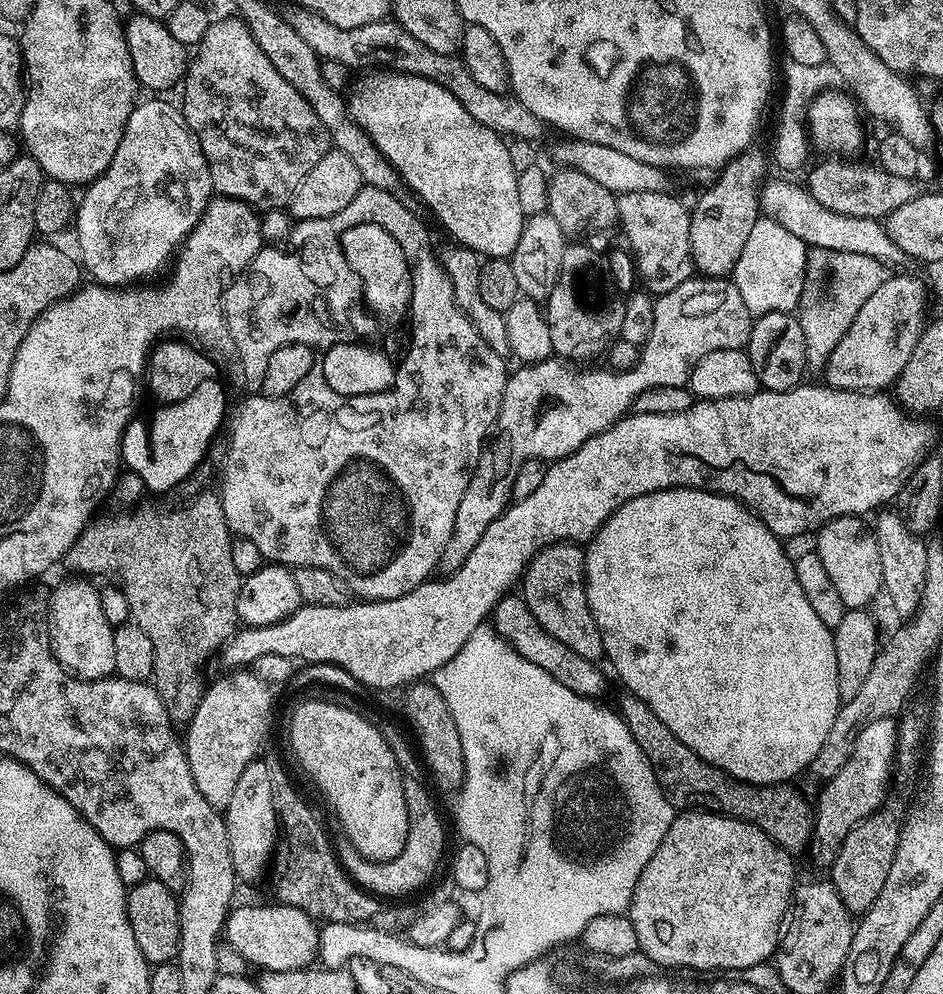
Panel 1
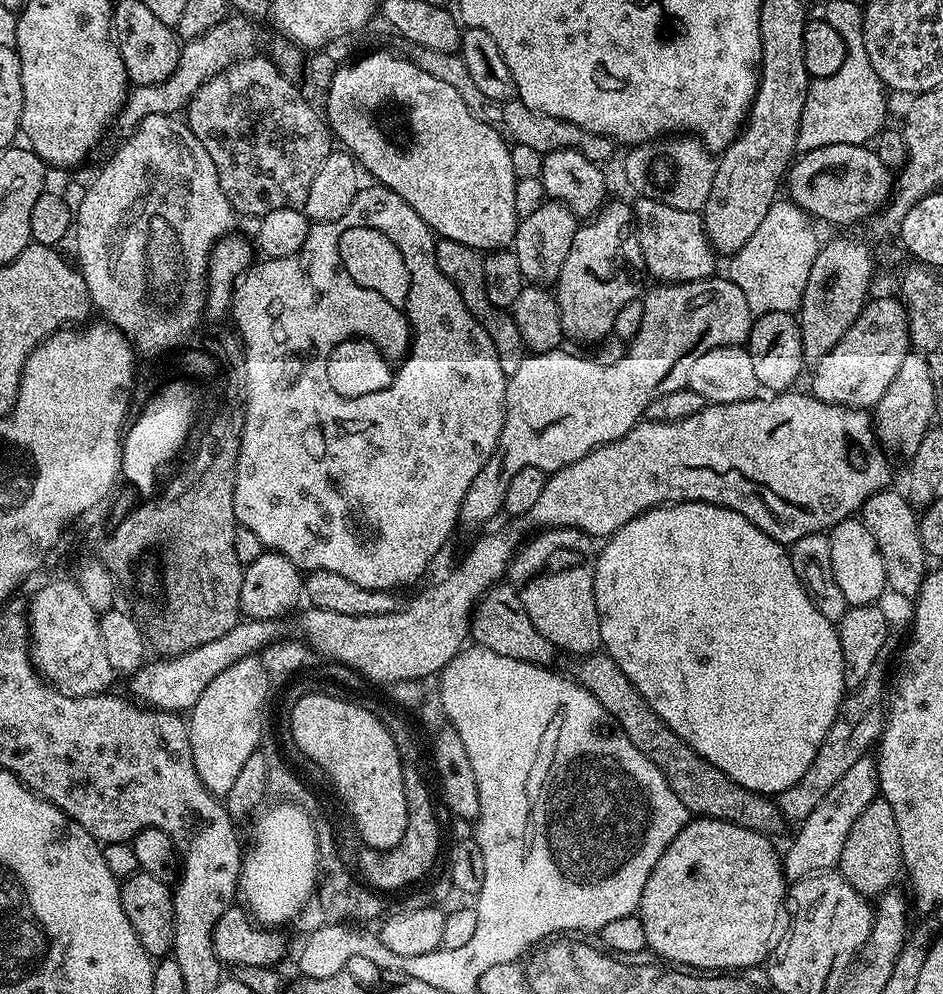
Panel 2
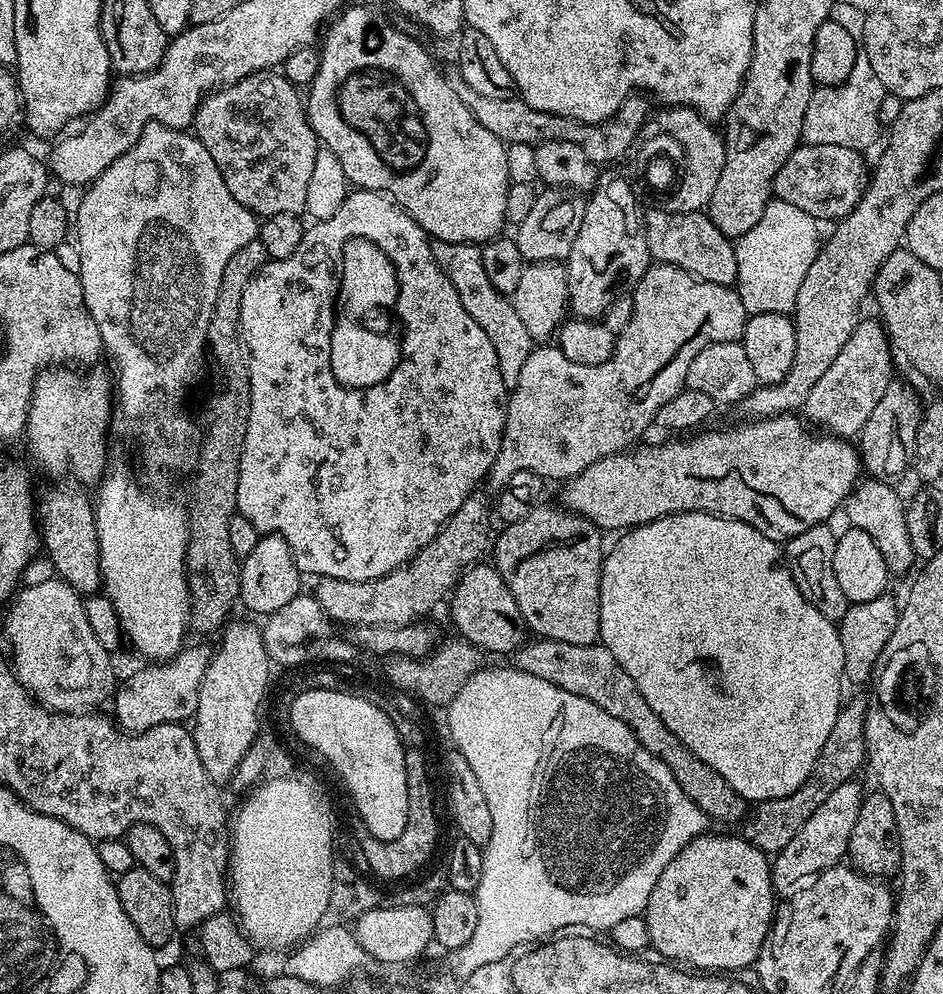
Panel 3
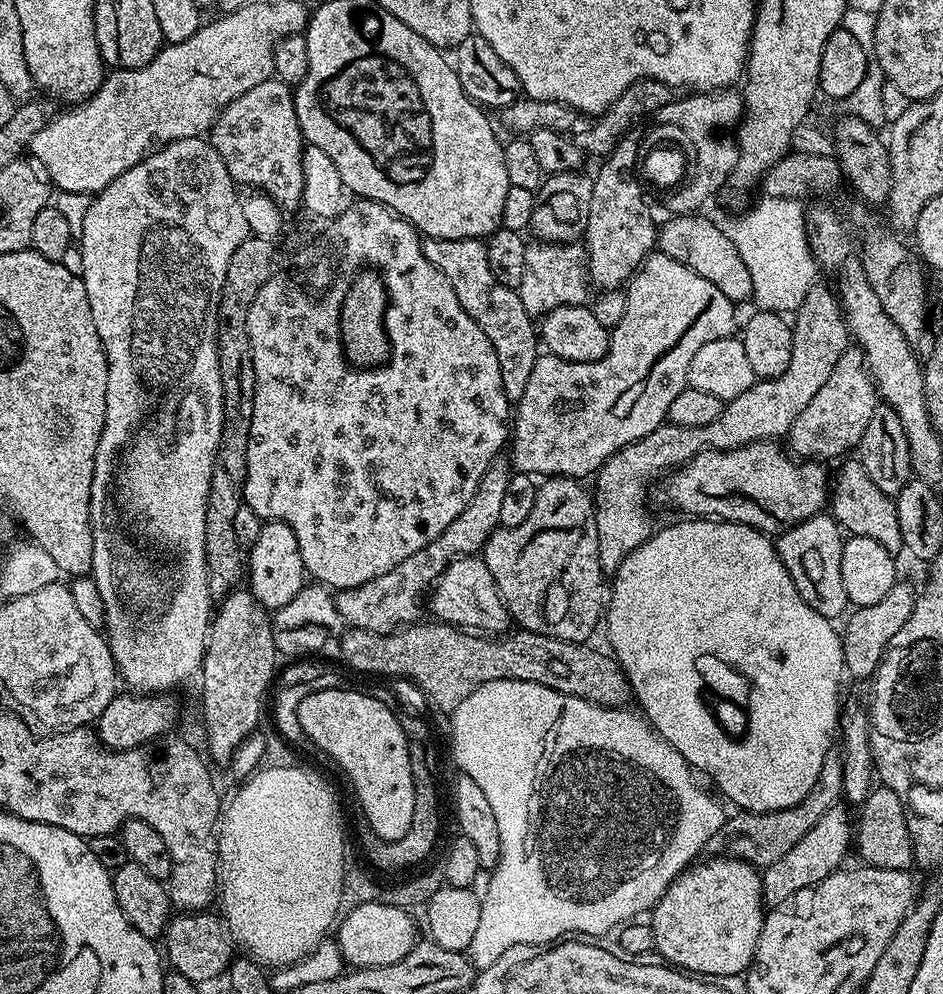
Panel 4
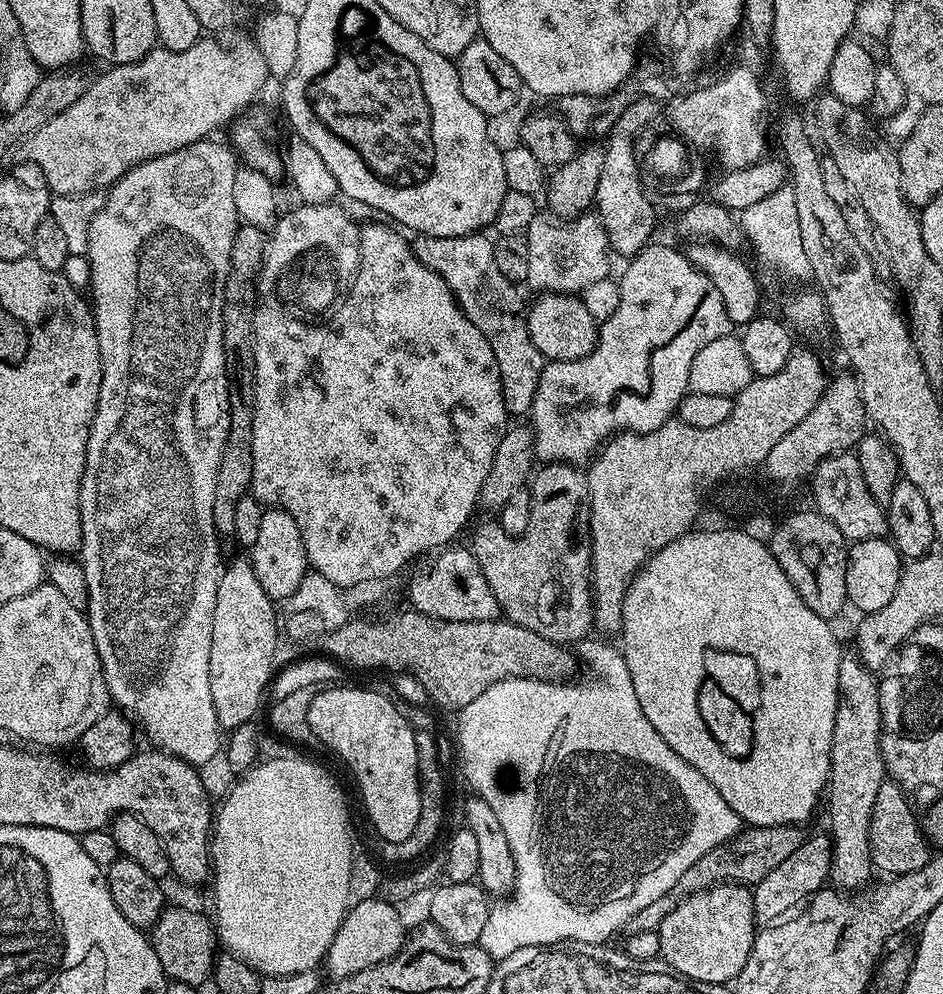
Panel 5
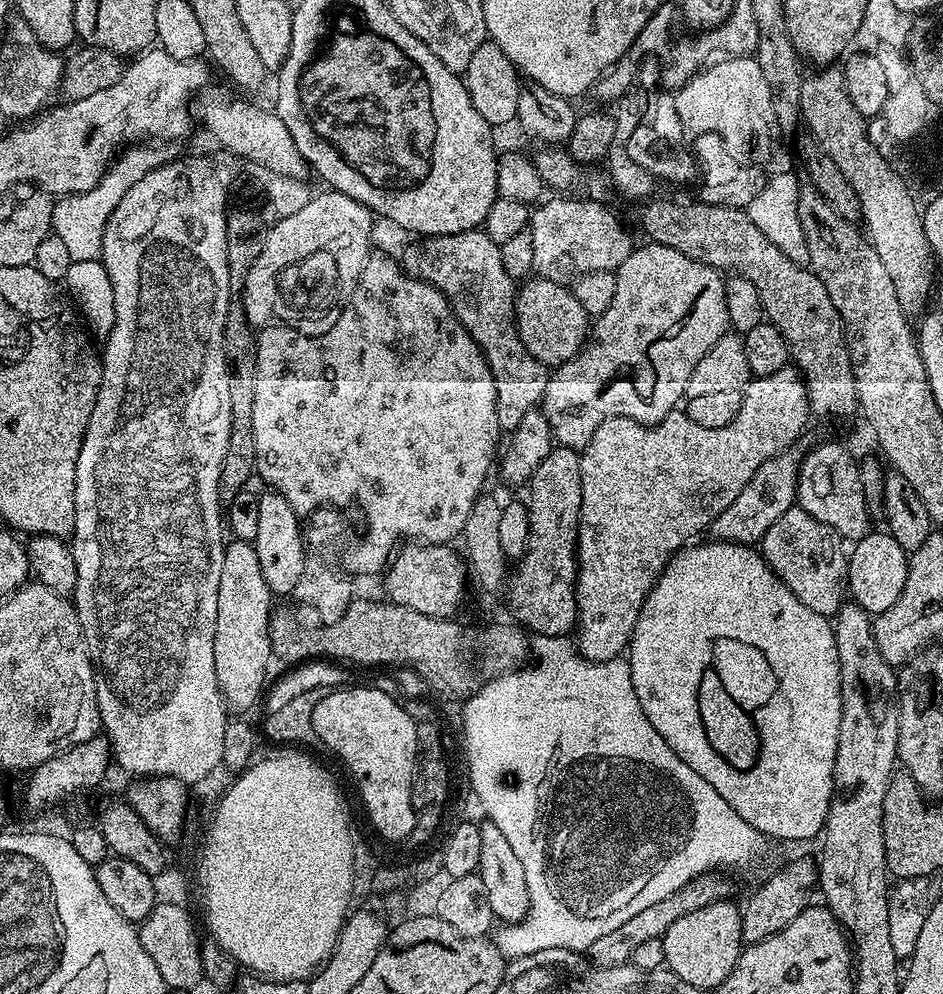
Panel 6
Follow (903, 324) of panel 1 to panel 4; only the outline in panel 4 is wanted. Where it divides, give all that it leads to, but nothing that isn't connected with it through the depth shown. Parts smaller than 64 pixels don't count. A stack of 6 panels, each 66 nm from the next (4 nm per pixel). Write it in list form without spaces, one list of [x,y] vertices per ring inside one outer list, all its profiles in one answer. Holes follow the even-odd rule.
[[[849,346],[838,358],[838,366],[834,366],[830,378],[826,378],[826,386],[822,386],[822,390],[818,390],[818,394],[814,394],[814,399],[806,405],[806,410],[794,418],[786,437],[787,447],[800,458],[819,458],[828,462],[831,456],[843,457],[848,454],[843,452],[851,448],[853,451],[859,445],[862,434],[866,434],[866,425],[870,418],[874,418],[876,407],[876,382],[864,362],[864,353],[859,347]]]

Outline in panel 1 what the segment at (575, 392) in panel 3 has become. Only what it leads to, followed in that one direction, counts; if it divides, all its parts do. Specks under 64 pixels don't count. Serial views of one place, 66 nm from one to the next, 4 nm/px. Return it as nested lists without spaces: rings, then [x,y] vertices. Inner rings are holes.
[[[693,278],[682,282],[682,286],[674,286],[674,290],[659,293],[655,301],[654,326],[650,326],[650,334],[639,349],[636,364],[625,372],[579,372],[576,369],[579,367],[563,359],[549,358],[536,363],[525,363],[518,367],[520,369],[517,372],[513,371],[509,375],[502,394],[498,431],[480,453],[480,461],[470,478],[470,486],[466,486],[466,494],[462,494],[462,502],[458,502],[458,514],[454,514],[454,530],[440,559],[440,564],[446,566],[445,569],[460,568],[462,562],[470,558],[470,553],[474,551],[474,546],[478,546],[482,534],[486,534],[486,526],[497,520],[508,507],[512,500],[514,478],[528,460],[551,462],[570,455],[591,436],[607,431],[612,424],[629,415],[632,404],[643,392],[658,386],[685,387],[694,366],[702,362],[706,354],[714,354],[714,350],[743,349],[748,343],[754,317],[742,302],[742,296],[731,279]]]

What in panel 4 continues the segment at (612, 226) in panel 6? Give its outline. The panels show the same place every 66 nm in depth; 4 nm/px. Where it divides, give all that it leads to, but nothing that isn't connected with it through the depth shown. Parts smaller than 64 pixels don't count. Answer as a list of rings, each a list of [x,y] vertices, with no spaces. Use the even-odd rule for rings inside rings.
[[[536,242],[526,254],[526,270],[519,289],[522,306],[533,318],[543,318],[558,306],[587,305],[590,300],[590,281],[586,271],[586,253],[579,243],[546,244]]]

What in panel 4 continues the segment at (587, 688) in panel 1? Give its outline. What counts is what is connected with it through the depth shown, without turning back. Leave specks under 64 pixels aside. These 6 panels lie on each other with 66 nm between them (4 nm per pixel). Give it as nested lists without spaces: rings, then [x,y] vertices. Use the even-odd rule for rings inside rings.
[[[479,555],[459,556],[436,581],[430,593],[430,608],[441,624],[471,630],[477,634],[499,638],[513,627],[514,621],[490,574],[490,566]]]

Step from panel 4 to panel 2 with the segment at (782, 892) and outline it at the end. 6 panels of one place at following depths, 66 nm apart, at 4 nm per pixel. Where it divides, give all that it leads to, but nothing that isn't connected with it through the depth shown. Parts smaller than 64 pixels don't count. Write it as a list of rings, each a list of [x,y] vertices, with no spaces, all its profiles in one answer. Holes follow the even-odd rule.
[[[864,755],[842,774],[842,779],[833,786],[830,794],[810,810],[810,814],[799,825],[792,845],[782,856],[782,867],[785,881],[795,882],[814,876],[818,872],[835,869],[840,862],[842,846],[846,846],[846,834],[850,834],[850,826],[858,822],[858,814],[870,806],[870,802],[877,799],[880,791],[880,779],[876,773],[876,762],[871,755]]]

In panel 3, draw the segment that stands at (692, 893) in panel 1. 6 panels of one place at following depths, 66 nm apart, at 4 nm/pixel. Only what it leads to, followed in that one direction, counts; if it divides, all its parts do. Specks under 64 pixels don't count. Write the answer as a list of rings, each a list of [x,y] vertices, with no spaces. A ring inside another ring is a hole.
[[[743,835],[694,837],[662,870],[662,878],[650,890],[650,898],[642,913],[650,930],[651,947],[669,962],[679,962],[696,970],[715,970],[732,974],[739,968],[751,968],[772,931],[778,893],[772,887],[772,865],[762,850],[755,848]]]

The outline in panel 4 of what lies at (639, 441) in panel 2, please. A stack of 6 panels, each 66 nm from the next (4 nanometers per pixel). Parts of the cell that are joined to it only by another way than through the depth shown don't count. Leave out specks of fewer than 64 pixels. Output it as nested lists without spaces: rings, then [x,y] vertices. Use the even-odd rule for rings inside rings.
[[[755,440],[753,444],[743,444],[741,448],[699,452],[693,460],[675,469],[667,477],[669,480],[664,492],[668,495],[669,502],[685,517],[731,520],[759,528],[765,534],[779,534],[784,529],[792,528],[825,511],[830,500],[830,472],[828,476],[824,469],[827,467],[823,463],[801,462],[778,445],[779,443],[767,440]]]

